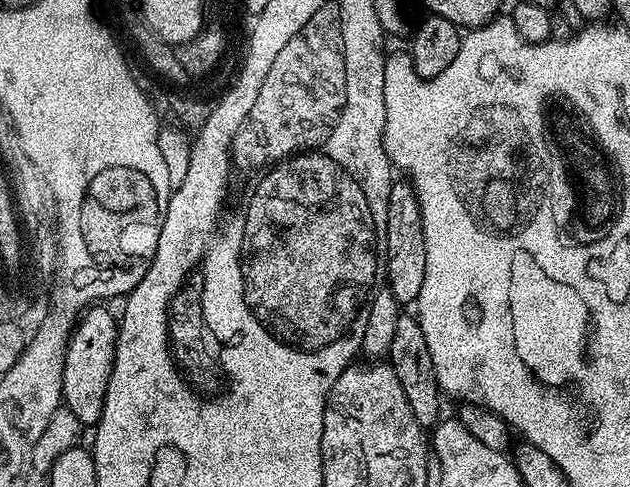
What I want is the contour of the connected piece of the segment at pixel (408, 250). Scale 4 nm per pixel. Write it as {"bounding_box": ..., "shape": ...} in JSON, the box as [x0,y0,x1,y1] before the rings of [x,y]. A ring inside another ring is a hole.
{"bounding_box":[386,180,426,304],"shape":[[[404,180],[393,181],[390,188],[390,200],[386,208],[386,252],[386,288],[402,304],[415,303],[418,292],[422,292],[422,280],[426,280],[426,240],[416,194]]]}

